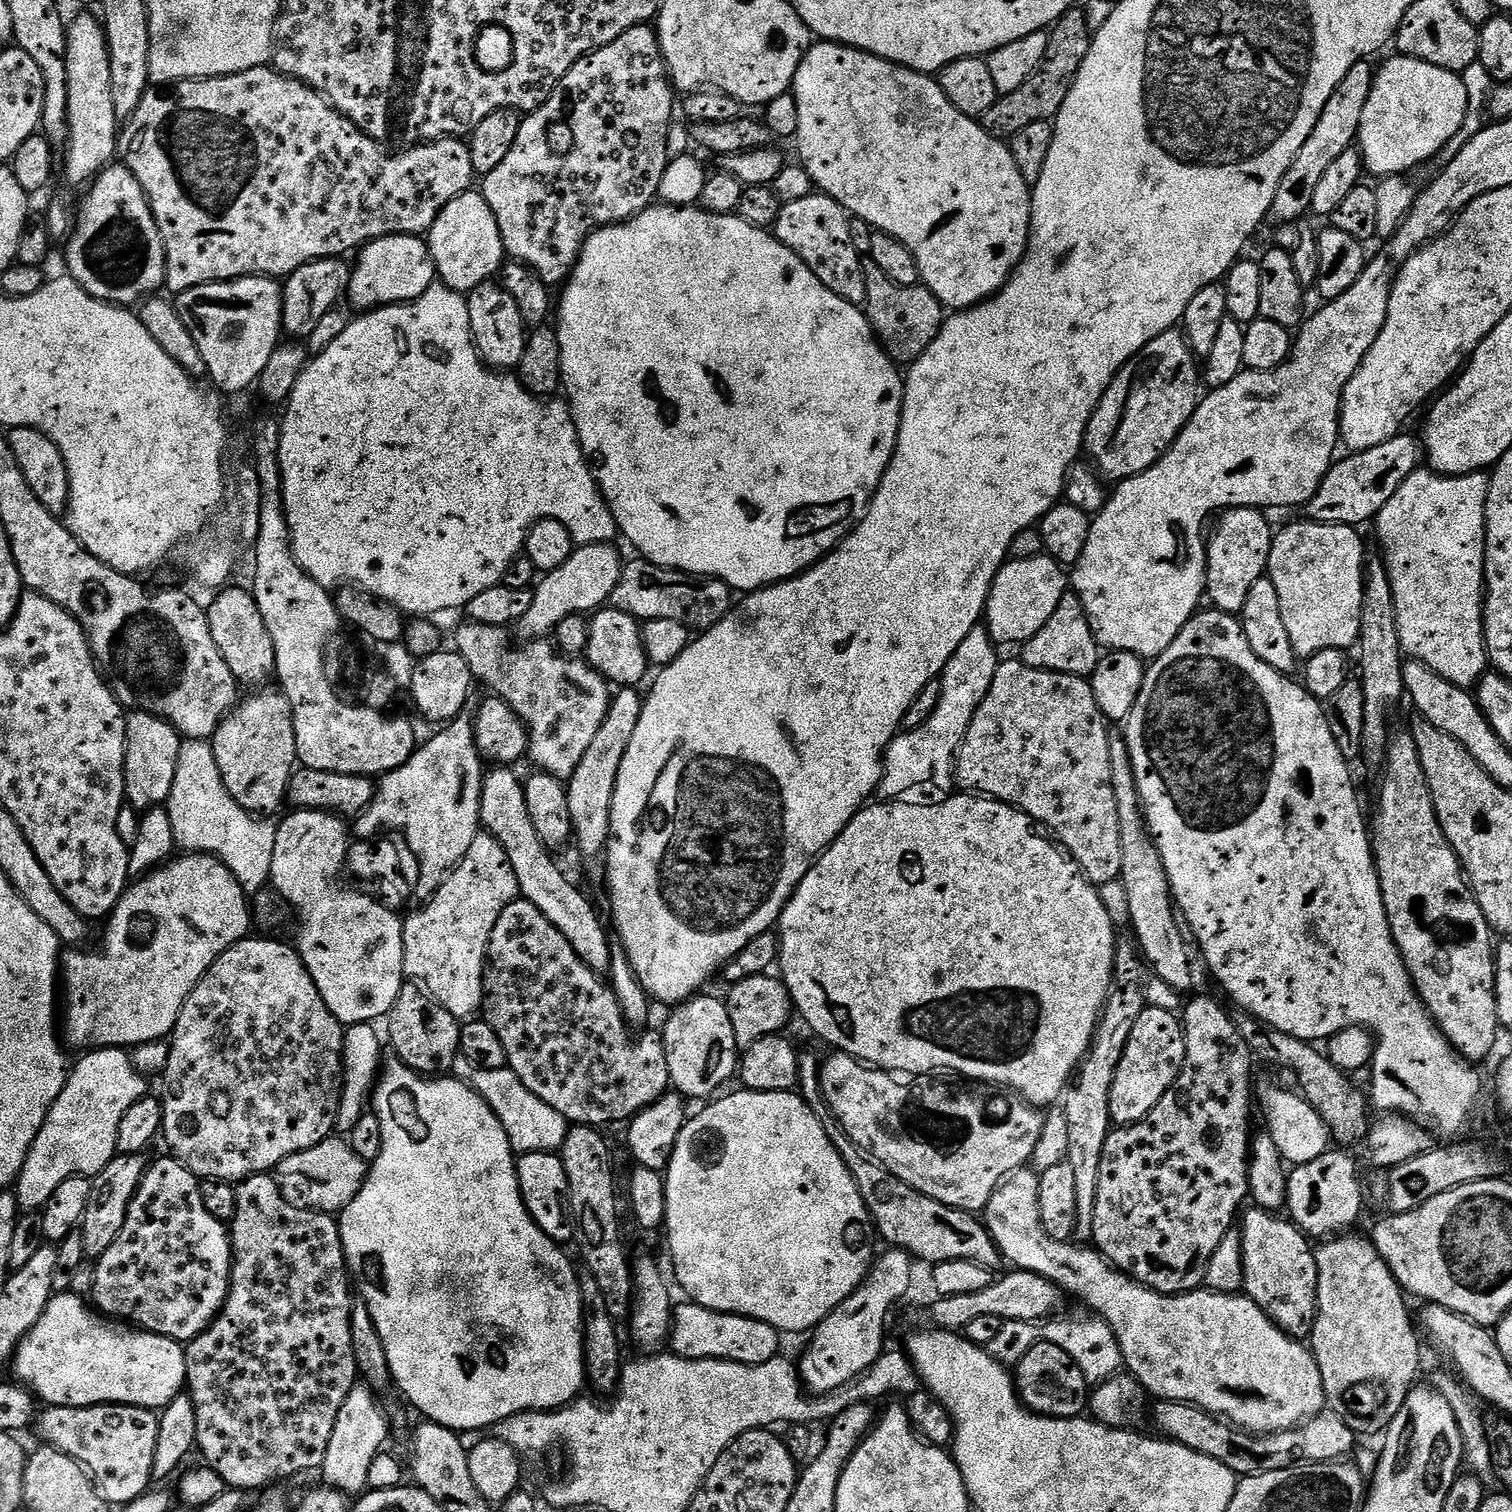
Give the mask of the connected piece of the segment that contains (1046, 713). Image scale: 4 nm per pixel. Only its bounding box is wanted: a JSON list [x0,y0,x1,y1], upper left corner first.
[954,658,1122,886]

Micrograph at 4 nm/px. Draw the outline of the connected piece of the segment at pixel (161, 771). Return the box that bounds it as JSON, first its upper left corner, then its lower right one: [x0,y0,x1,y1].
[124,710,182,810]

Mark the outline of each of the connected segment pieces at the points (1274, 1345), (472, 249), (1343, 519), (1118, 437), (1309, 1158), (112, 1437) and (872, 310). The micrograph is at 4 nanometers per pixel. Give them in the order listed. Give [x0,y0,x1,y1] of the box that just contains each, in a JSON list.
[[982,1166,1328,1434],[426,190,506,294],[1306,434,1422,526],[1083,331,1202,482],[1254,1080,1330,1166],[34,1404,160,1505],[860,258,946,366]]

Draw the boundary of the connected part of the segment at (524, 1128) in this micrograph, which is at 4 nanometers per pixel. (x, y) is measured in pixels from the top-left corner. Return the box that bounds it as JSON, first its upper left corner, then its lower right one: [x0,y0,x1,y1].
[451,1055,570,1153]

